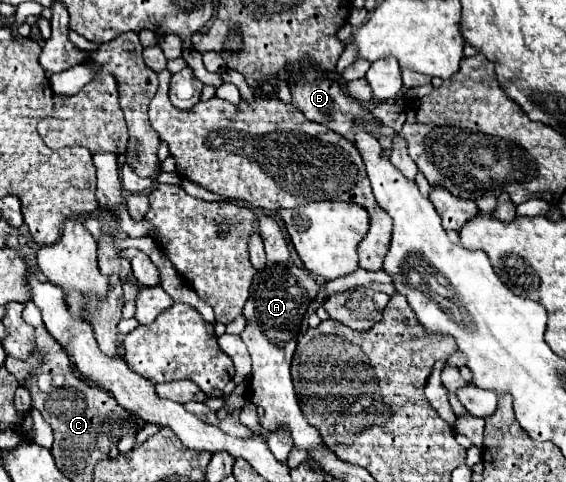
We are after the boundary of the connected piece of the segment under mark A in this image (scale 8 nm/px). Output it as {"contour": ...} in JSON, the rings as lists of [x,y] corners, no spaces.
{"contour":[[[277,262],[259,270],[253,278],[249,300],[245,302],[243,316],[247,320],[245,330],[241,332],[241,340],[247,344],[251,362],[253,362],[253,404],[261,406],[265,412],[259,418],[259,426],[263,430],[277,430],[279,426],[289,426],[295,446],[299,450],[321,448],[321,434],[307,424],[305,416],[299,410],[299,402],[291,382],[291,358],[297,346],[299,328],[309,304],[315,300],[319,292],[317,280],[305,270],[295,266],[293,262]]]}

